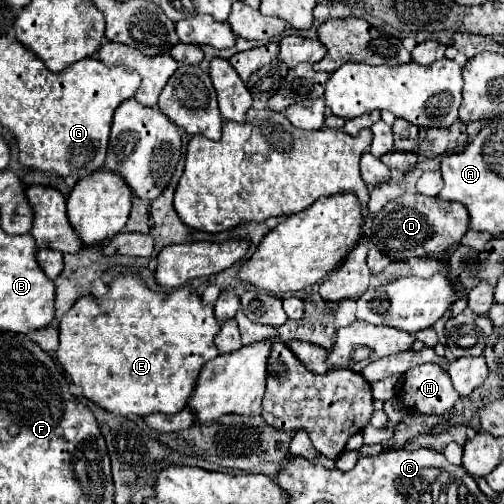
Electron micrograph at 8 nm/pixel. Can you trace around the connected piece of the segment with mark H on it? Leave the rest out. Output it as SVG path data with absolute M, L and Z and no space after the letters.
M421 364L405 372L401 398L405 406L419 414L443 414L459 398L449 374L439 364Z

